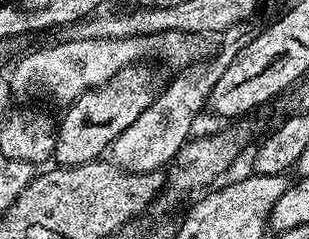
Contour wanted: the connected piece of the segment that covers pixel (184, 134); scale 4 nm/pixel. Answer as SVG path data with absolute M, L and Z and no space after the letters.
M251 22L234 25L222 35L219 40L220 52L211 59L205 58L199 63L193 63L191 67L183 68L180 75L172 84L165 86L157 95L156 100L126 129L116 140L112 142L110 151L115 162L125 171L137 171L138 173L150 173L167 168L176 158L176 154L184 148L184 144L193 138L192 126L200 115L200 110L205 110L208 95L218 85L218 79L222 73L226 73L226 67L234 57L238 57L240 50L252 40L254 27Z

